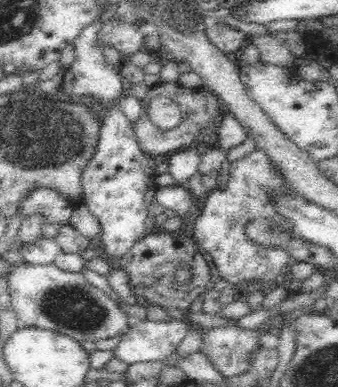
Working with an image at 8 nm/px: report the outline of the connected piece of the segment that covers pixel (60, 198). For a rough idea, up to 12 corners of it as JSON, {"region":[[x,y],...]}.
{"region":[[52,187],[22,203],[24,217],[38,211],[45,223],[69,224],[73,204]]}

